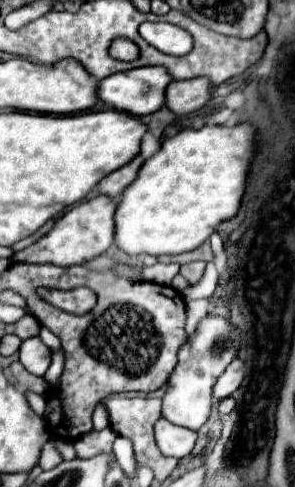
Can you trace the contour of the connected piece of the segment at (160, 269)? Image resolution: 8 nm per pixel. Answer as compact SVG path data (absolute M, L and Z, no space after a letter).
M156 263L156 265L152 265L152 267L134 267L134 269L138 271L138 275L140 275L144 281L156 281L156 283L170 285L172 279L178 275L180 265Z

